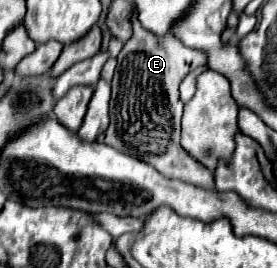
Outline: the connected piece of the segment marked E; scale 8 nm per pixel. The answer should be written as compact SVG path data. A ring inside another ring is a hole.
M133 16L133 36L129 42L125 42L117 58L111 84L111 90L121 92L121 96L113 96L109 128L97 138L97 142L109 144L119 152L145 160L167 178L177 178L201 188L213 188L213 174L179 146L183 114L179 84L191 70L203 64L207 64L203 52L185 48L181 40L171 34L165 38L153 36L141 28L137 16Z

